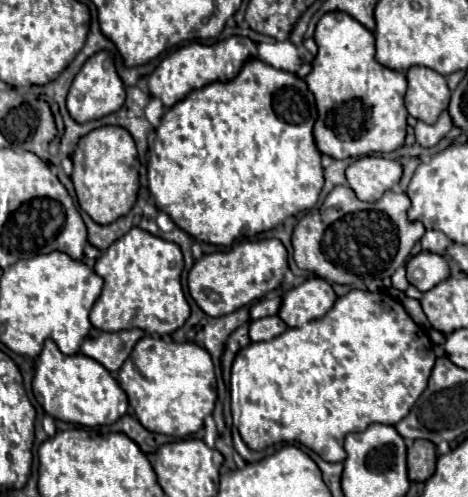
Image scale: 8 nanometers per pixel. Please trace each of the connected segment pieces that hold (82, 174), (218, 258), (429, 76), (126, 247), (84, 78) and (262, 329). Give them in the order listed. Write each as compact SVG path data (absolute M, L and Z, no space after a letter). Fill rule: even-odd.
M98 127L92 129L88 135L80 137L74 153L72 153L72 163L74 163L74 171L72 171L72 183L76 189L76 197L78 197L78 205L100 225L108 225L112 221L116 221L118 217L122 217L124 213L128 213L136 201L138 195L138 171L134 169L136 163L136 145L132 135L124 129L124 127Z
M278 239L240 241L226 251L202 255L188 273L188 289L192 299L200 305L204 313L208 313L210 317L220 317L274 291L280 285L286 267L288 267L288 253L282 241Z
M410 67L406 71L408 91L406 91L406 109L412 117L432 123L448 107L450 89L446 79L428 67Z
M138 227L114 241L96 261L94 271L104 279L104 289L90 311L96 329L120 331L140 327L150 335L174 333L190 317L180 275L184 269L182 251L176 243L164 241Z
M98 51L96 55L92 55L84 63L80 73L74 77L72 87L68 91L66 105L68 105L68 111L70 111L72 119L78 121L78 123L84 123L84 121L100 119L108 113L118 111L124 105L124 99L126 99L126 89L124 89L124 81L116 73L114 55L110 51Z
M272 315L272 317L264 317L264 319L258 319L258 321L250 321L250 339L256 343L256 341L268 341L268 339L274 339L278 337L280 333L286 331L286 323L280 321L278 315Z

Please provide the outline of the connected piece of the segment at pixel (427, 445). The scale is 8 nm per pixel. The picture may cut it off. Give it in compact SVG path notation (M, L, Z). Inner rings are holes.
M412 441L408 447L408 477L410 481L428 481L436 469L436 445L432 441Z

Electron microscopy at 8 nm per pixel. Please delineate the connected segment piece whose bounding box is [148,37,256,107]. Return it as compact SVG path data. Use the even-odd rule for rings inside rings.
M228 37L214 45L188 43L174 49L162 59L162 63L148 77L148 87L152 97L160 99L164 107L172 107L178 101L186 99L188 93L192 93L194 89L200 89L214 81L232 79L244 65L244 61L248 61L248 57L256 57L256 43L252 43L248 37Z

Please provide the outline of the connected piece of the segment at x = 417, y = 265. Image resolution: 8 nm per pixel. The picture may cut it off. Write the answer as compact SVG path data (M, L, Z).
M422 251L420 255L408 259L408 281L416 285L420 291L432 289L448 275L450 275L450 265L444 255Z

